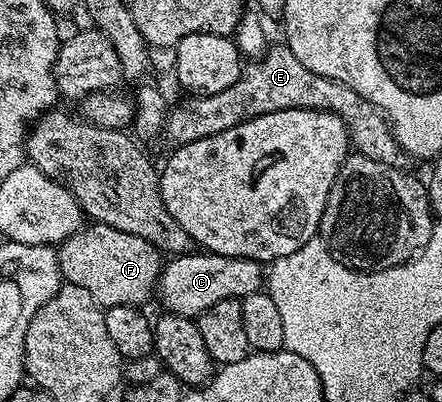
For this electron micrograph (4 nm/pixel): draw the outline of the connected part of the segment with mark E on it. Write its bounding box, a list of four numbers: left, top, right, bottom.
[163,44,406,168]

